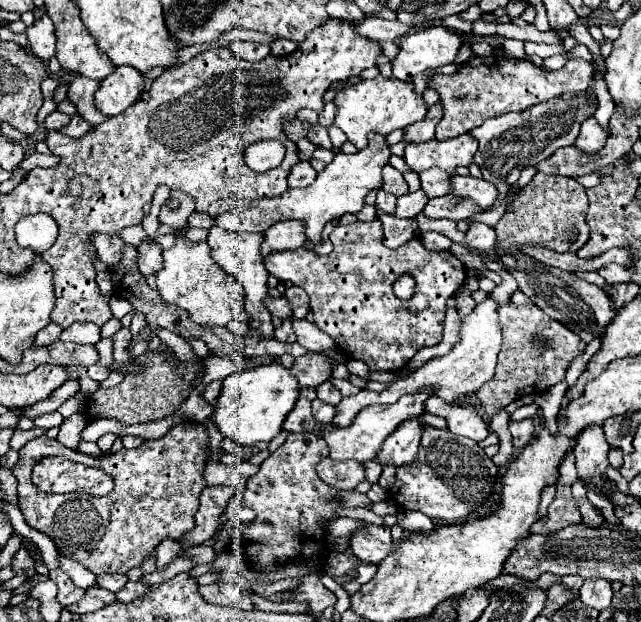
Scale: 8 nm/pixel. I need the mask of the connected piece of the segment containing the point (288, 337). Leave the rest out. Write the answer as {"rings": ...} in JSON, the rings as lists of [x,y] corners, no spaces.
{"rings":[[[291,318],[283,320],[283,324],[279,328],[275,328],[275,338],[279,342],[295,342],[295,332],[291,330]]]}

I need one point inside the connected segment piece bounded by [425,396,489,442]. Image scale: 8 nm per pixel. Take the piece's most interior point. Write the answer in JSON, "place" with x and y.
{"place":[463,420]}

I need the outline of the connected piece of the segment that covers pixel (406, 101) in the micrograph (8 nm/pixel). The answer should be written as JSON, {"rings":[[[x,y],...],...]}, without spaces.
{"rings":[[[381,74],[375,76],[373,80],[361,80],[359,84],[341,90],[335,96],[335,104],[337,104],[335,124],[347,134],[349,142],[353,142],[357,148],[367,146],[367,134],[371,130],[389,134],[397,128],[407,128],[407,126],[423,120],[427,114],[427,104],[423,100],[423,96],[415,92],[413,82],[383,78]]]}

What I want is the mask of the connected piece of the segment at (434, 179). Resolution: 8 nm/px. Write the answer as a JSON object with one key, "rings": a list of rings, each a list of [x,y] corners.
{"rings":[[[431,168],[431,170],[421,174],[421,188],[425,190],[425,194],[429,194],[429,198],[449,194],[449,190],[451,190],[451,174],[443,172],[439,168]]]}

